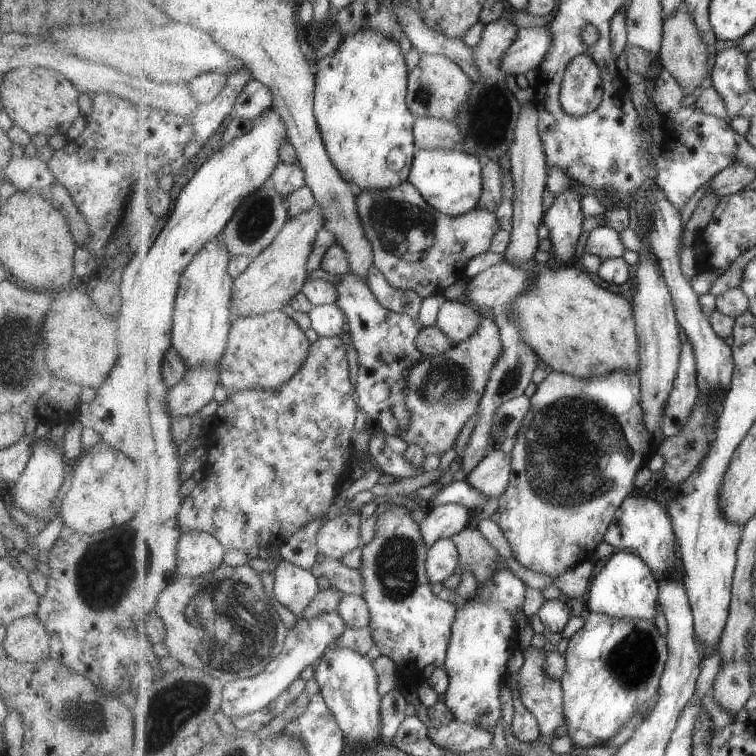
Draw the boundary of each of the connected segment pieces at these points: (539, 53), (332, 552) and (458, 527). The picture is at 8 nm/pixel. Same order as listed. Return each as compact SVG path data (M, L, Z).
M548 25L521 28L519 38L510 46L501 60L501 70L508 75L525 74L539 69L547 52L551 50L553 34Z
M348 511L345 515L337 515L328 520L317 536L320 552L330 559L339 560L345 554L355 550L361 544L362 516L359 512Z
M448 504L432 509L420 523L425 544L431 548L437 540L459 534L469 524L473 512L460 504Z

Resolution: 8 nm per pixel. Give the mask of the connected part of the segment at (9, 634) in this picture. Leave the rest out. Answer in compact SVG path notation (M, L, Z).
M24 616L4 626L2 648L7 657L20 663L39 662L48 657L50 638L36 616Z

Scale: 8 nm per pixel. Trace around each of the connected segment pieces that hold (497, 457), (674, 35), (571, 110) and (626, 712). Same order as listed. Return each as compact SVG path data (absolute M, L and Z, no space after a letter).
M492 448L466 480L487 498L499 498L511 480L511 460L512 455Z
M685 2L679 5L675 14L665 22L663 44L661 44L661 60L665 71L669 71L677 82L685 88L685 94L693 94L699 88L705 77L711 76L712 48L705 42L701 29L697 28L689 5Z
M576 56L564 74L561 106L573 117L589 114L602 103L603 72L591 56Z
M587 612L586 623L569 638L566 649L567 667L561 680L564 688L565 723L573 747L589 749L604 746L624 727L637 708L658 694L669 660L669 643L659 626L649 620L619 620L607 614Z

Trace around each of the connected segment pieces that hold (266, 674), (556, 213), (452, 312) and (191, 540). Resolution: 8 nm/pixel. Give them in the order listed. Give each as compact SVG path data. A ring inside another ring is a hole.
M339 611L321 612L317 618L307 620L307 618L298 617L299 624L290 629L288 639L286 640L284 651L260 675L253 678L244 678L225 683L223 688L222 712L229 719L239 716L247 716L257 712L265 706L271 704L283 690L287 690L299 674L307 666L316 666L320 658L330 648L335 646L337 639L345 632L348 627L345 620L341 618Z
M571 186L557 195L553 206L544 216L543 224L548 227L549 238L553 242L550 254L563 265L569 264L575 257L575 246L583 234L586 216L583 216L581 198L583 196L577 192L577 188Z
M444 301L438 314L438 327L456 344L471 338L481 328L479 310L467 304Z
M185 532L180 536L177 566L180 576L197 578L217 570L225 560L227 549L211 532Z

